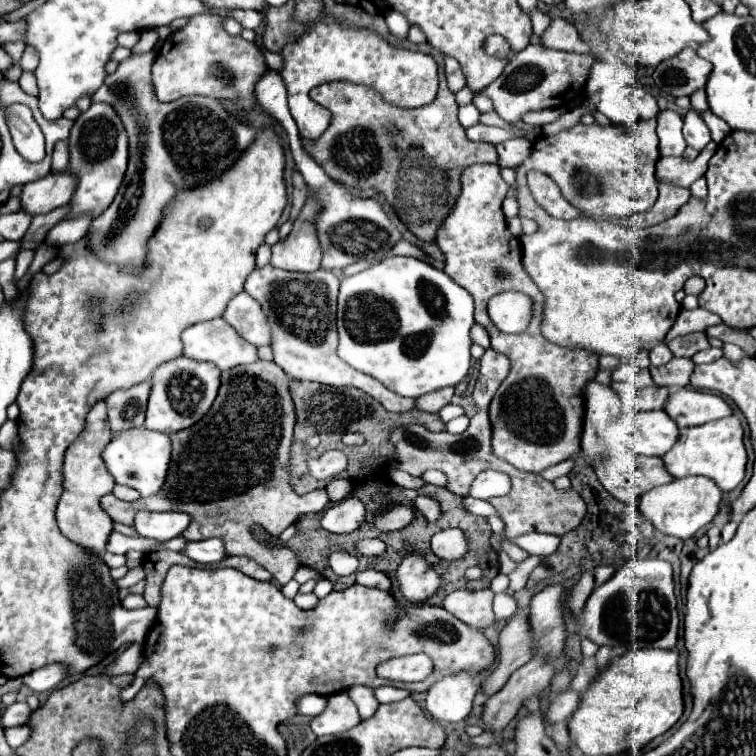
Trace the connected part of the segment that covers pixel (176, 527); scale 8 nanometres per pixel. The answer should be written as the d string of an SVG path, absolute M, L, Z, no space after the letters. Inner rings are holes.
M140 510L136 514L136 518L134 518L134 528L136 528L136 532L140 536L160 540L160 542L180 536L182 530L188 524L190 524L190 516L180 514L180 512L148 512L148 510Z

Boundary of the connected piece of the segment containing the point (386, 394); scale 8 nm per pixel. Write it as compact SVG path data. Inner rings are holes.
M274 266L256 268L244 284L244 292L248 292L254 300L260 302L262 312L268 318L268 326L272 330L272 352L274 362L290 376L298 380L312 380L328 386L356 386L376 398L390 412L408 412L414 408L412 398L402 398L388 388L384 388L378 380L368 374L362 374L348 366L336 354L338 336L336 336L336 296L338 296L338 276L330 270L316 270L310 274L298 274L280 270ZM296 280L298 292L288 292L288 282Z

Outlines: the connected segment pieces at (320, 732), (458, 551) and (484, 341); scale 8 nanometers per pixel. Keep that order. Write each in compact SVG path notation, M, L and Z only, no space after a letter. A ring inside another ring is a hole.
M338 692L328 696L328 708L312 718L310 728L316 736L326 736L326 734L340 734L350 728L354 728L360 722L358 708L350 700L346 692Z
M446 528L432 536L432 552L434 554L440 552L440 554L436 554L438 558L444 558L444 560L462 558L466 554L466 550L468 550L466 538L464 538L462 530L458 530L458 528Z
M474 324L474 326L472 326L472 330L470 330L470 338L472 338L472 342L474 342L474 344L480 344L482 348L488 348L488 346L490 346L488 334L486 334L486 332L484 332L484 328L480 328L478 324Z

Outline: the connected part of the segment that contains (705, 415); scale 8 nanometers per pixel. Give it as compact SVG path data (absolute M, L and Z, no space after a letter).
M678 388L672 392L664 404L664 410L678 424L678 428L700 426L732 414L730 406L720 396L694 388Z

